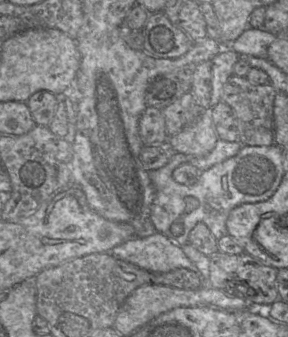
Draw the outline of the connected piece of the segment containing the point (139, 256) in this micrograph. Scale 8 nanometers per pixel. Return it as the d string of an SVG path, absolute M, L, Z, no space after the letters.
M154 230L146 236L137 236L115 246L110 253L115 258L152 273L167 273L186 268L202 277L180 245Z

